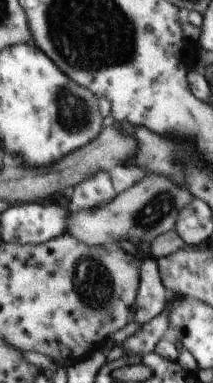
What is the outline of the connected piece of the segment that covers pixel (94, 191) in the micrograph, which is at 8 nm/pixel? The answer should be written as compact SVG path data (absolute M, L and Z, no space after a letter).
M98 172L70 191L69 206L72 210L92 210L94 206L112 202L118 192L112 184L112 176L108 172Z

